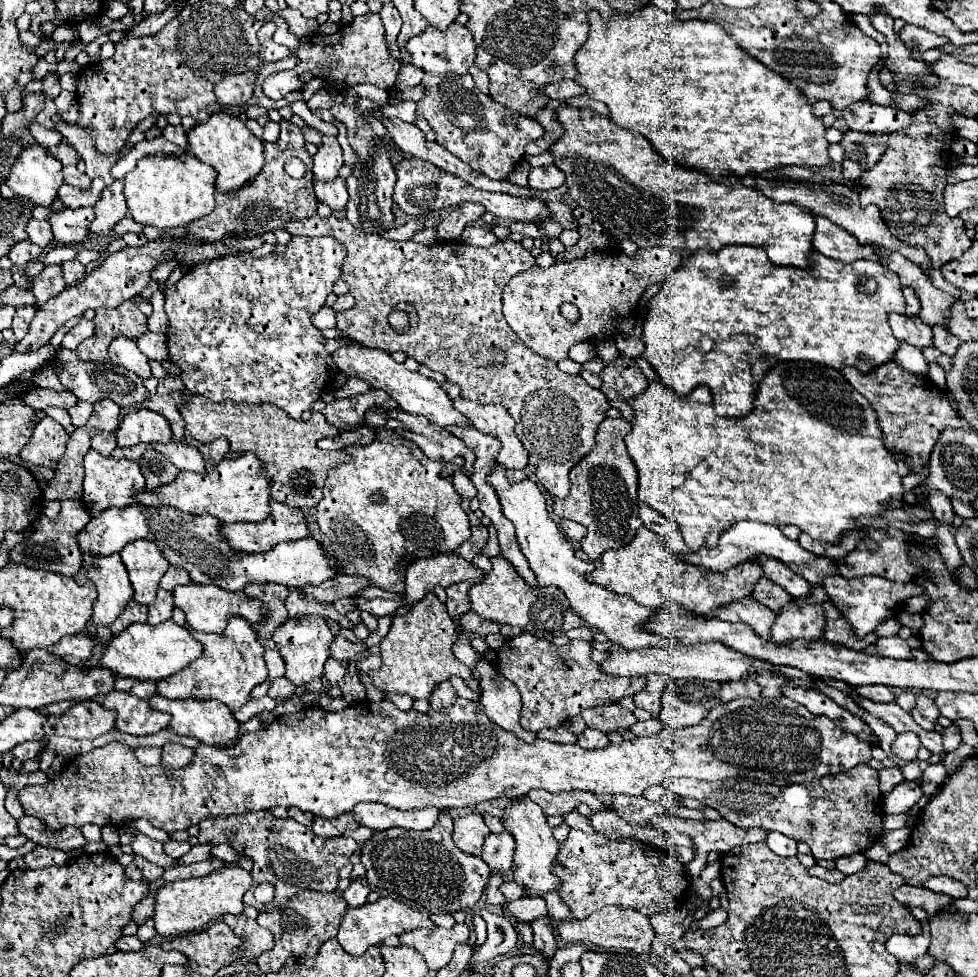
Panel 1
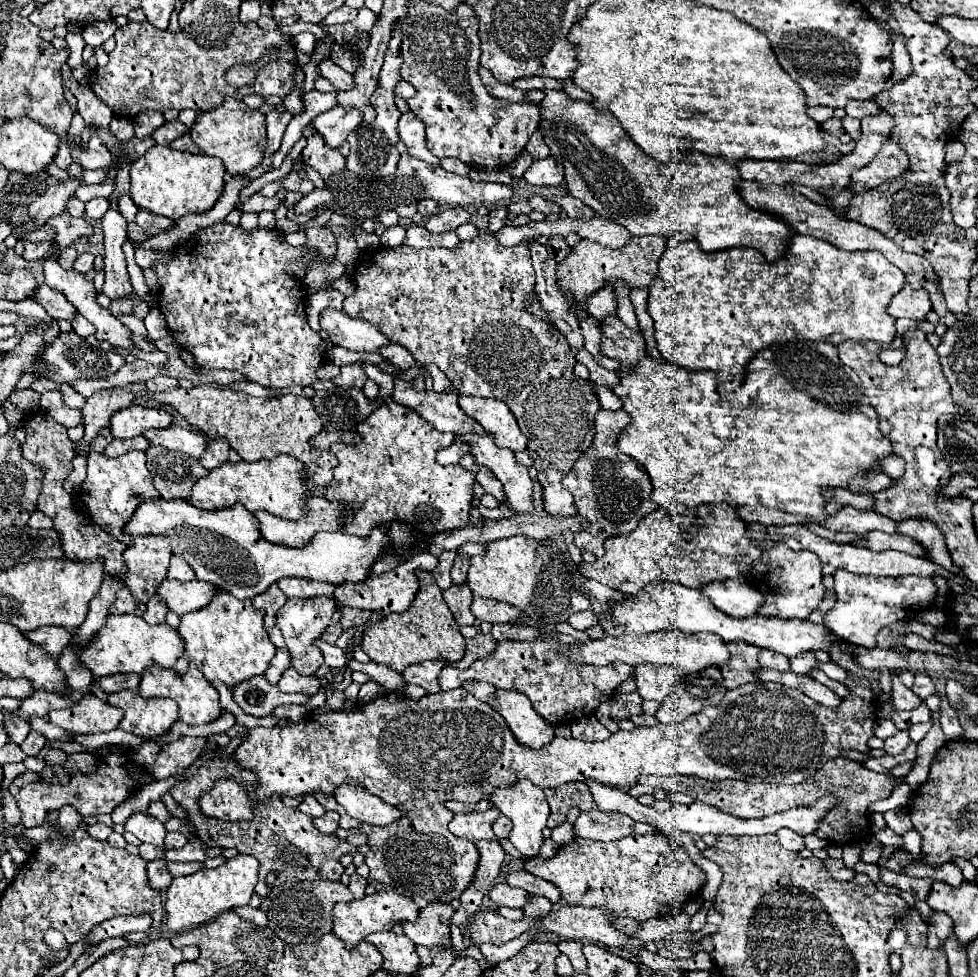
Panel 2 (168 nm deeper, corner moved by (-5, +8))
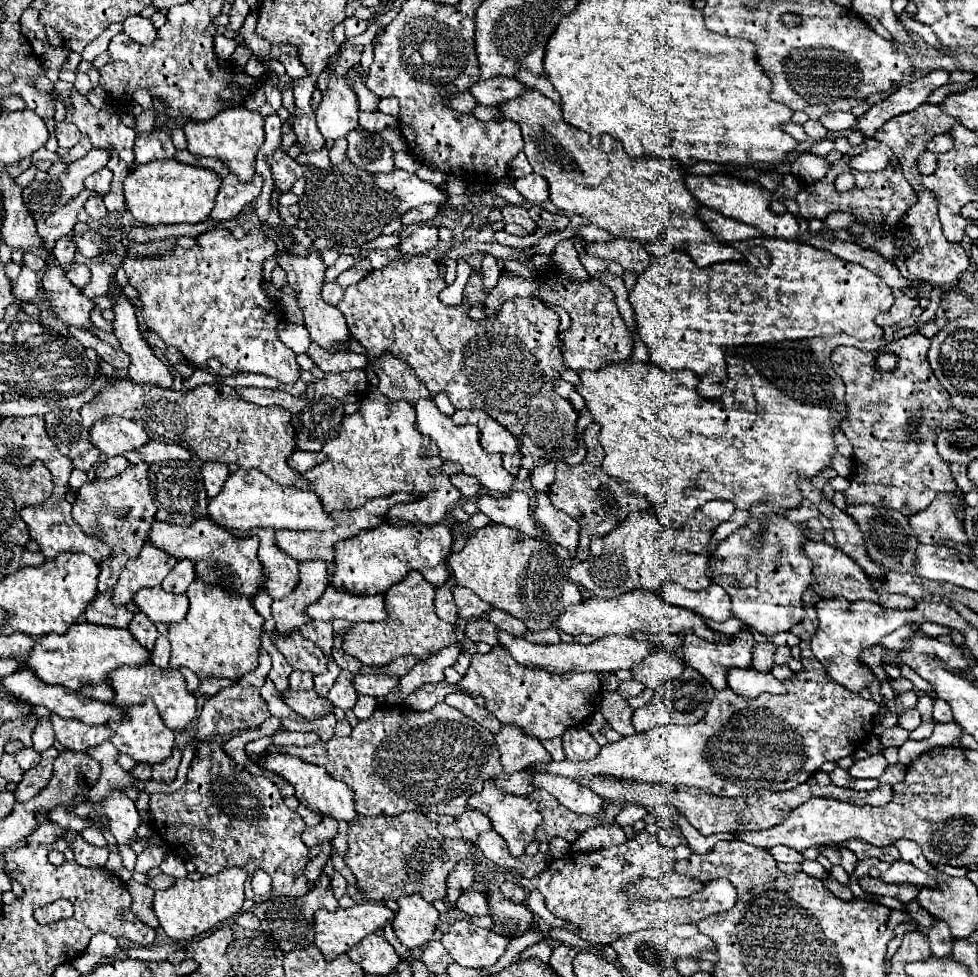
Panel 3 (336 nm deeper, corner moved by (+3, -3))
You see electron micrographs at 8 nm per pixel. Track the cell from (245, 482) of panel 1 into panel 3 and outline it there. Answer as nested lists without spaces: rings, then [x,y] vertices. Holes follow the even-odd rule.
[[[239,468],[231,474],[223,490],[209,502],[209,518],[231,530],[249,532],[251,528],[273,530],[331,530],[335,520],[323,510],[321,500],[309,490],[297,490],[291,486],[279,486],[259,470]]]

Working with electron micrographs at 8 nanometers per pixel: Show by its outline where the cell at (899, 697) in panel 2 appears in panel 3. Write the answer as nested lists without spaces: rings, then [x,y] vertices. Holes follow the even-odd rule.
[[[913,708],[913,710],[907,710],[905,714],[901,714],[899,716],[899,726],[901,728],[905,728],[905,730],[915,730],[917,726],[921,724],[921,714],[919,714],[919,710],[917,708]]]

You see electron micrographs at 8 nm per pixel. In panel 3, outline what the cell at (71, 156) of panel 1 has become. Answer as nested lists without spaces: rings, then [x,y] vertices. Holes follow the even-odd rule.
[[[103,168],[101,172],[95,172],[91,174],[87,180],[85,180],[85,188],[87,190],[93,190],[97,194],[107,194],[109,192],[109,186],[111,186],[111,178],[113,178],[113,172],[109,168]]]

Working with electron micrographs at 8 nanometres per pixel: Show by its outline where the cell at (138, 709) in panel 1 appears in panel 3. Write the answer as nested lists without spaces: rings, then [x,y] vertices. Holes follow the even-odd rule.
[[[141,704],[141,706],[131,706],[127,710],[127,716],[111,722],[111,728],[115,732],[115,736],[111,738],[111,742],[115,744],[115,748],[121,754],[131,756],[135,762],[147,762],[147,764],[159,764],[163,760],[167,760],[171,756],[173,750],[173,730],[167,728],[161,720],[161,716],[157,714],[157,708],[153,708],[153,704]]]

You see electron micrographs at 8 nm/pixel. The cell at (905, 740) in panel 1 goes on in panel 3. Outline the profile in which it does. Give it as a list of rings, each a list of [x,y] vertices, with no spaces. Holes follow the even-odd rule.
[[[875,754],[863,760],[855,760],[853,766],[849,768],[849,774],[853,778],[879,778],[885,768],[887,768],[887,760],[881,754]]]

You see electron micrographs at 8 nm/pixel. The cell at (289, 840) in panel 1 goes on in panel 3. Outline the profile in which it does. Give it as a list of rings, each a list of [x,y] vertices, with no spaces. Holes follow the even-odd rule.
[[[203,740],[203,744],[195,744],[195,756],[191,760],[187,782],[171,794],[151,794],[149,796],[149,814],[155,832],[165,840],[175,854],[179,854],[185,862],[193,862],[195,870],[203,876],[217,874],[227,866],[239,866],[249,874],[245,882],[245,896],[255,900],[257,904],[269,900],[271,896],[303,896],[309,892],[309,882],[303,876],[307,866],[309,848],[301,842],[301,832],[305,822],[295,810],[289,810],[283,802],[283,796],[275,782],[265,776],[253,776],[245,770],[245,766],[237,764],[219,742]],[[255,870],[263,870],[271,876],[271,892],[265,896],[257,896],[251,890],[251,876]]]

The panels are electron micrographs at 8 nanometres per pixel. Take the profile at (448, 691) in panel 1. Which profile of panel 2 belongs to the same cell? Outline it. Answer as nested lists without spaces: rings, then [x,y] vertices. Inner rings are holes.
[[[423,661],[407,667],[403,677],[407,683],[421,685],[427,693],[439,693],[437,679],[439,679],[439,673],[445,669],[445,665],[447,663],[441,663],[441,661]]]

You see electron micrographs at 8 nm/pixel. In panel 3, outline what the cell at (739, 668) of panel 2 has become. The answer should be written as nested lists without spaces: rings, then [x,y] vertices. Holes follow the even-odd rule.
[[[739,630],[735,636],[727,636],[727,642],[707,642],[695,634],[685,634],[681,646],[681,658],[687,666],[703,674],[715,690],[727,688],[725,674],[729,668],[749,668],[753,634]]]

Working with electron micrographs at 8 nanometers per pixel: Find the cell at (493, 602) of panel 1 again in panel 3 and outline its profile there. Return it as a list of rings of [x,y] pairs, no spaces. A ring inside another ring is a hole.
[[[487,524],[473,534],[469,534],[463,550],[453,552],[447,560],[455,580],[459,586],[473,590],[481,600],[489,602],[493,608],[505,610],[511,616],[519,618],[529,630],[545,630],[551,628],[551,622],[571,604],[579,604],[581,592],[579,586],[569,580],[569,570],[563,560],[557,556],[555,548],[545,540],[531,538],[517,528],[509,528],[503,524]]]

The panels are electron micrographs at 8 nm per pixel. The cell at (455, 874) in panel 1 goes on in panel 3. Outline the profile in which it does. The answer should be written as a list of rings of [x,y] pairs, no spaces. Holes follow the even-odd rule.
[[[401,812],[399,816],[377,816],[377,818],[367,818],[359,816],[355,824],[349,824],[347,830],[347,842],[349,842],[349,852],[345,854],[345,864],[357,878],[357,888],[365,892],[367,898],[371,900],[397,900],[399,896],[405,894],[415,894],[419,892],[427,902],[441,900],[445,896],[445,878],[451,872],[451,868],[465,858],[475,858],[476,847],[469,840],[447,840],[439,836],[437,824],[429,820],[421,812]]]

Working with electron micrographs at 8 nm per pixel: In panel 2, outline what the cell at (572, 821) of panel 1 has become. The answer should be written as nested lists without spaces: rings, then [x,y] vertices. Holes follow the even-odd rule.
[[[561,823],[559,827],[555,827],[553,829],[553,835],[551,835],[551,839],[555,841],[555,843],[559,843],[559,845],[567,845],[571,839],[575,837],[575,829],[573,829],[573,825],[571,823]]]

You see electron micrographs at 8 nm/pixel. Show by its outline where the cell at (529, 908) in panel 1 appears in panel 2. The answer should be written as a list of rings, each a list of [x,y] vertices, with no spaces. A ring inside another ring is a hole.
[[[499,883],[491,889],[491,901],[499,907],[523,907],[527,905],[527,897],[529,893],[525,889],[517,889],[517,887],[511,887],[507,883]]]

